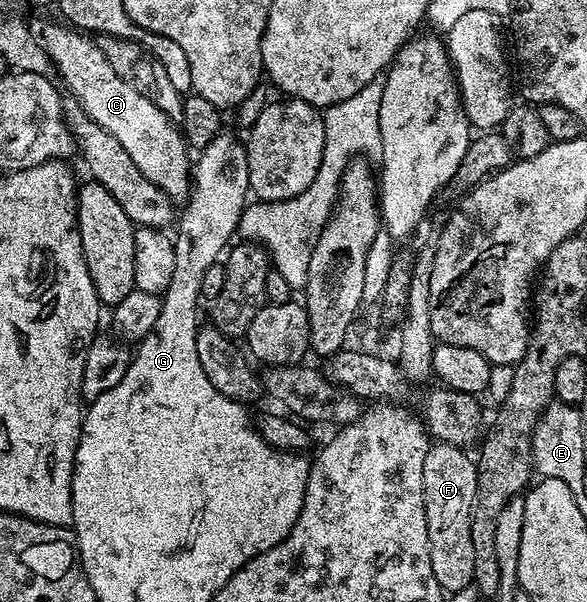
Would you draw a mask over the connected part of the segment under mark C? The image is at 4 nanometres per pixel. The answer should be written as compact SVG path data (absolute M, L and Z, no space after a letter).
M58 23L46 24L38 35L55 70L58 69L68 87L68 93L84 108L90 119L119 141L127 150L128 157L135 162L136 169L140 169L148 181L152 181L171 200L183 200L189 194L192 161L181 130L156 108L147 95L134 89L116 73L95 40L67 24Z

